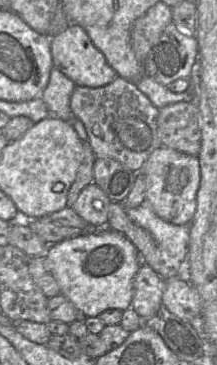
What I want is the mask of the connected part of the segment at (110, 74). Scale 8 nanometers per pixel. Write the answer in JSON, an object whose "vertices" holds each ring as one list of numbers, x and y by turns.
{"vertices":[[71,24,60,34,50,38,53,65,70,78,77,86,98,88,114,81,118,74,108,64,104,54,96,48,86,31]]}

